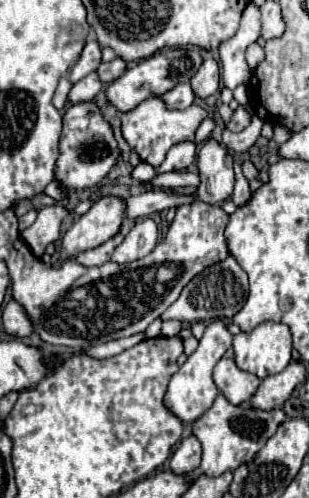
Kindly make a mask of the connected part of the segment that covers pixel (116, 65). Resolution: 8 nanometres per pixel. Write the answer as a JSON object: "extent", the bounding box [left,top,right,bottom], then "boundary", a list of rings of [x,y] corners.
{"extent":[97,57,127,83],"boundary":[[[117,57],[117,59],[109,61],[109,63],[101,63],[99,69],[97,69],[97,73],[99,73],[99,77],[101,77],[103,83],[115,81],[115,79],[121,77],[125,71],[127,71],[127,61],[123,61],[121,57]]]}

